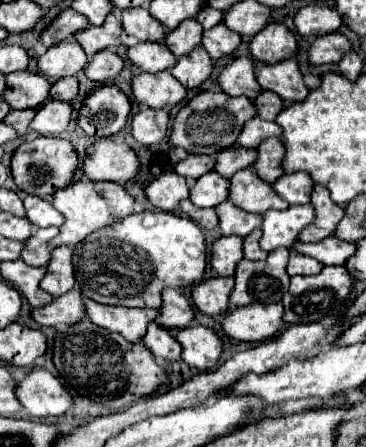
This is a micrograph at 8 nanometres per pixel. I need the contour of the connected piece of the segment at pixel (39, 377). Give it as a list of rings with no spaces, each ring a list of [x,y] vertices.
[[[34,368],[16,382],[16,398],[36,418],[58,416],[72,406],[72,394],[56,376],[42,368]]]

